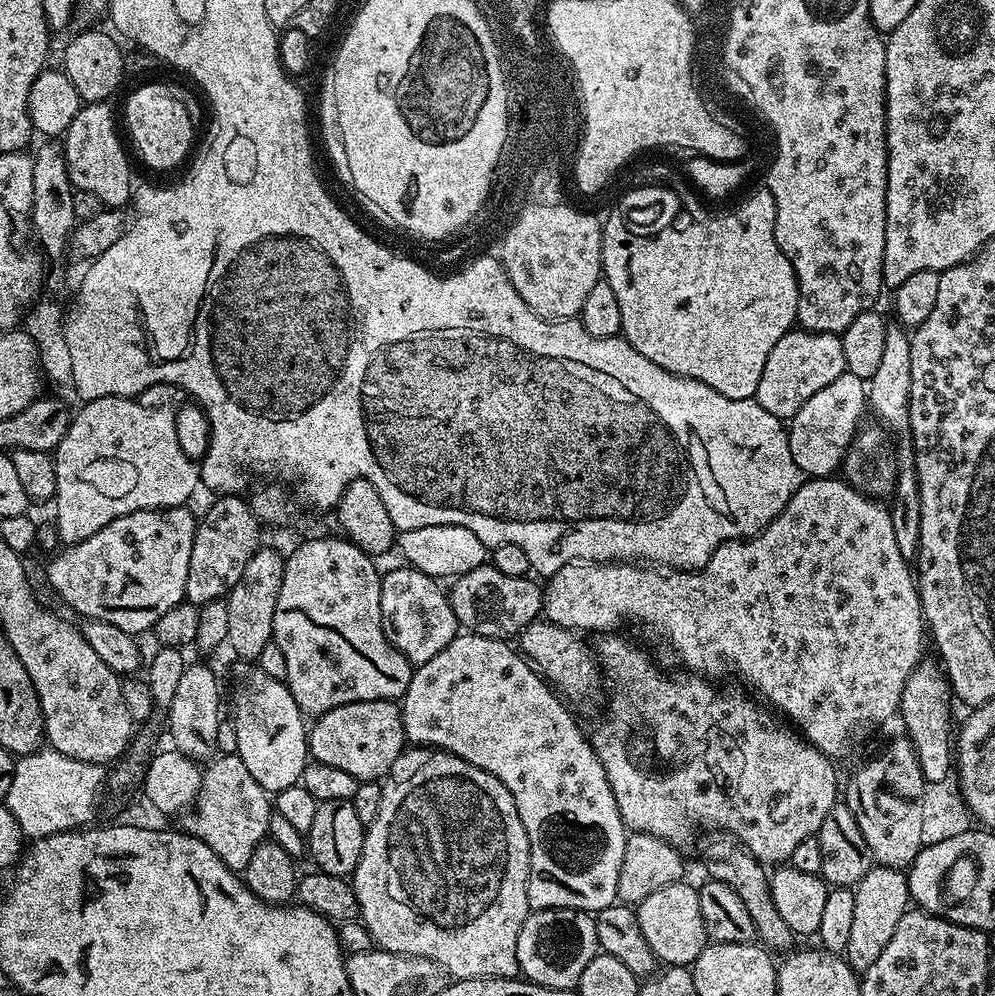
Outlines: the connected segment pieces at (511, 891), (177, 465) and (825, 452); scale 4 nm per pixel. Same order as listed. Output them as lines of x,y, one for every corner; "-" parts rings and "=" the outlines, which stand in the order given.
412,746
400,753
391,772
382,781
382,806
378,806
378,818
367,825
364,845
356,871
350,877
354,894
360,907
359,919
370,930
377,949
397,952
403,956
417,956
433,960
449,977
456,980
487,980
489,978
512,978
520,971
516,951
518,930
530,911
528,906
528,835
518,818
514,798
494,774
466,762
449,752
441,752
431,746
=
107,396
106,398
98,398
97,400
89,400
81,403
79,406
80,413
77,411
73,415
72,423
69,424
66,434
62,438
62,442
58,442
58,446
54,450
54,463
56,466
56,495
54,497
54,505
56,504
56,516
54,523
59,534
59,543
64,546
71,546
88,540
90,534
98,534
98,530
102,530
102,526
110,526
110,522
114,522
118,518
122,518
126,514
134,514
142,510
154,510
155,508
178,508
189,503
188,499
196,492
196,487
201,487
199,463
184,453
184,448
180,445
180,432
176,429
176,416
168,408
151,408
148,404
139,404
141,401
136,398
127,396
=
845,370
830,386
818,390
802,410
792,417
787,425
790,454
794,462
808,478
828,478
832,472
844,463
844,456
852,444
858,429
861,427
865,412
866,416
866,382
858,378
858,374
850,374

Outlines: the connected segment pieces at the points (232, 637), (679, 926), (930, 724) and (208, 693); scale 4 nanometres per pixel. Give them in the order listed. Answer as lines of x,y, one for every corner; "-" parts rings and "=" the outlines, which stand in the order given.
261,546
254,554
254,558
246,562
242,578
226,597
230,610
230,630
226,644
240,655
241,661
255,661
262,654
264,647
273,643
274,610
278,606
278,590
282,590
284,561
285,557
279,556
274,549
=
688,882
662,886
662,890
654,890
650,898
635,905
638,926
642,930
642,938
654,950
657,961
664,966
691,966
702,954
702,950
710,941
706,934
706,926
702,922
702,906
698,906
699,891
691,888
=
928,658
920,663
906,678
906,686
900,699
899,719
904,719
903,731
914,746
914,754
918,758
918,766
922,766
925,781
934,783
949,779
954,772
954,746
948,734
953,733
952,708
954,697
948,686
947,675
939,663
931,664
=
189,663
185,667
179,685
175,689
174,700
166,709
168,732
172,735
175,751
197,762
208,762
217,755
220,713
220,684
216,676
204,664

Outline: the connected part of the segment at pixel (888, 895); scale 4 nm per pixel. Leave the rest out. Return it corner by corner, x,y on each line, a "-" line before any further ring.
874,866
854,886
854,919
850,929
850,942
846,959
852,971
862,974
886,950
886,942
894,935
894,926
902,922
905,912
910,908
908,895
908,877
899,868
882,868

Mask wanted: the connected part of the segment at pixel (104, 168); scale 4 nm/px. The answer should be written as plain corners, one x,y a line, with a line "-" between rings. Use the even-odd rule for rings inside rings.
111,103
84,104
80,112
70,122
62,136
62,151
70,174
72,187
78,192
95,194
105,209
120,210
124,203
134,196
132,168
128,165
128,156
124,153
124,144
116,133
118,116
112,113

